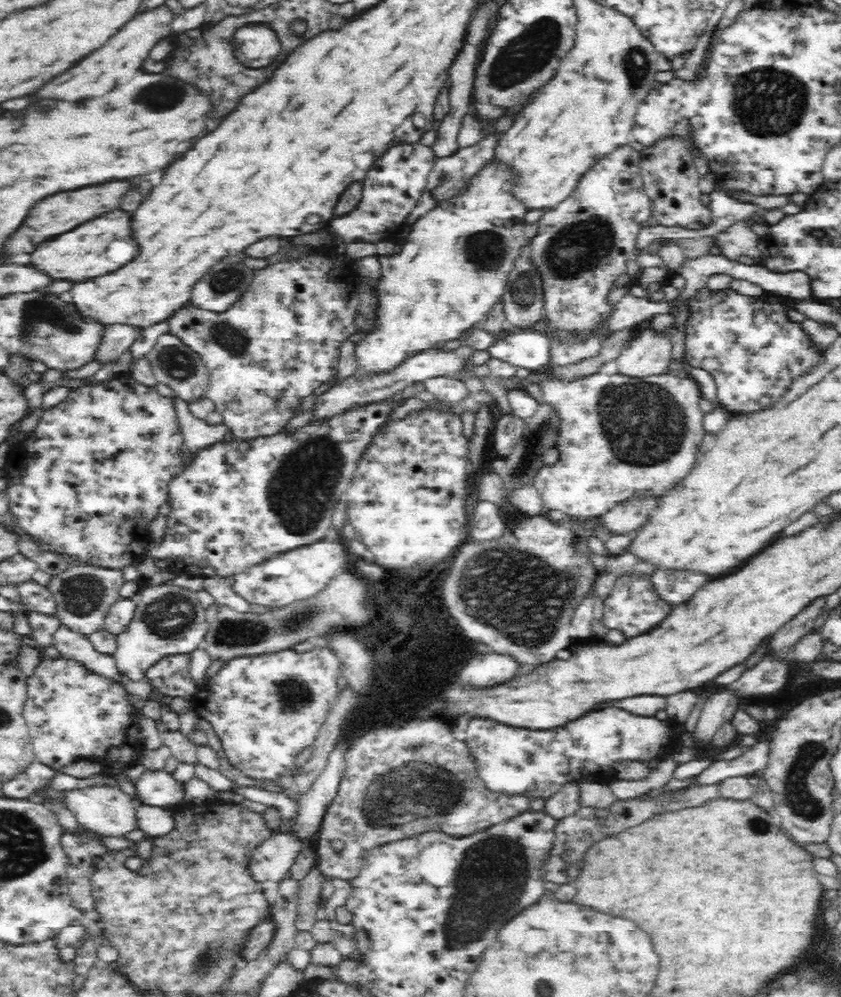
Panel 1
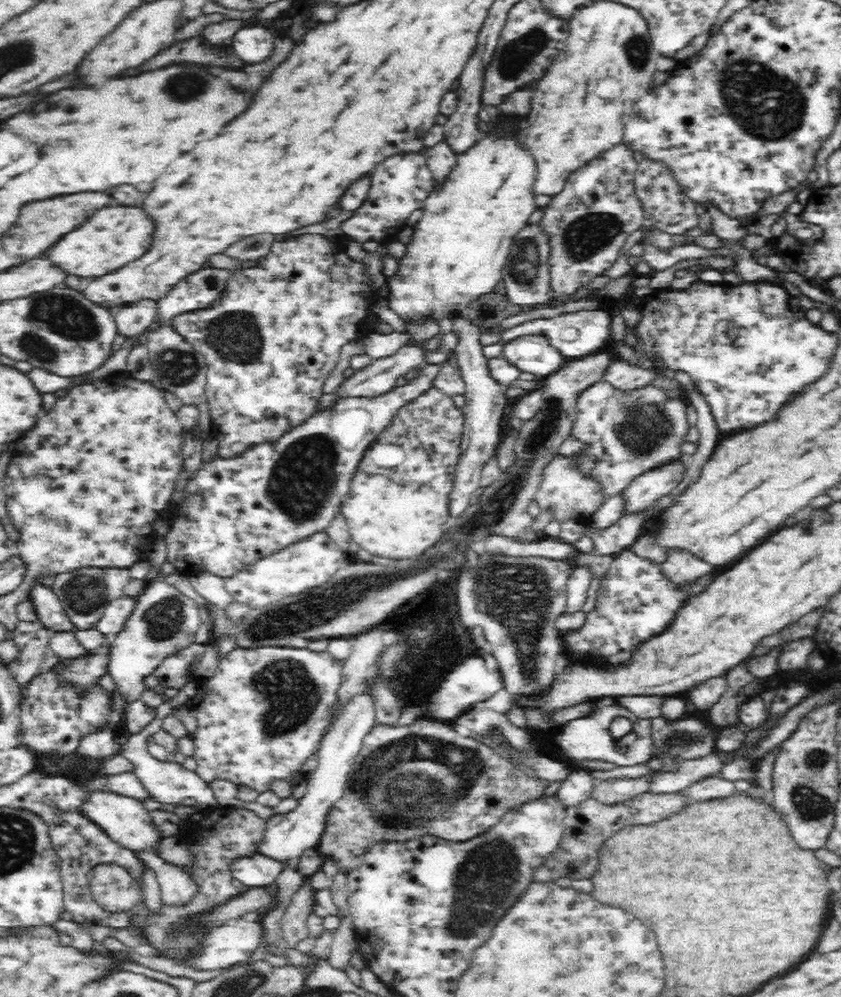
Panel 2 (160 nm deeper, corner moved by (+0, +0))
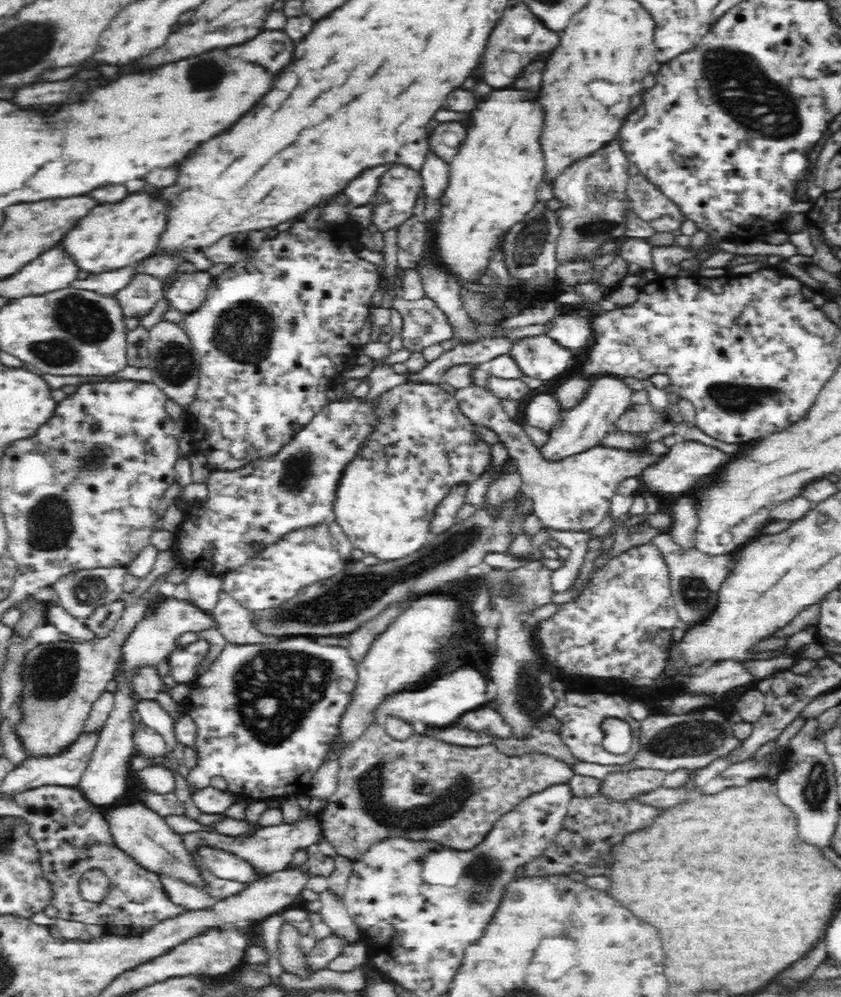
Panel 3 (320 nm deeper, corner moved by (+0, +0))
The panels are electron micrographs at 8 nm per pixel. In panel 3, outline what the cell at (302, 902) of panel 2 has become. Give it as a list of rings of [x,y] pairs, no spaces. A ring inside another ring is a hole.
[[[284,920],[277,941],[278,960],[284,972],[305,978],[310,974],[306,969],[306,955],[300,949],[303,934],[292,923]]]

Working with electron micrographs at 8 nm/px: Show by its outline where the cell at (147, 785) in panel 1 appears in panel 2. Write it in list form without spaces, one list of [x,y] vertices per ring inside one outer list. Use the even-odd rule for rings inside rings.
[[[140,733],[130,734],[128,740],[120,745],[120,754],[124,755],[133,764],[135,775],[143,784],[151,799],[160,802],[160,804],[182,806],[184,798],[194,798],[198,801],[199,808],[218,806],[208,782],[194,771],[188,770],[178,763],[171,763],[167,760],[161,761],[154,758],[148,752],[147,744],[142,736],[140,736]]]

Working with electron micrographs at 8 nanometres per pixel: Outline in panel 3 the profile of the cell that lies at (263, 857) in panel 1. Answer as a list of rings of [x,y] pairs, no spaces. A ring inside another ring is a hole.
[[[212,847],[200,848],[197,852],[204,858],[205,866],[218,878],[248,885],[263,877],[248,860],[235,854]]]

